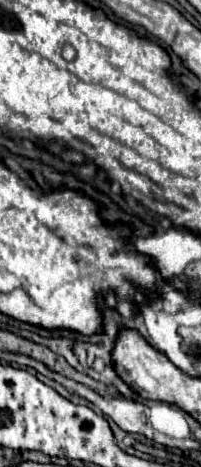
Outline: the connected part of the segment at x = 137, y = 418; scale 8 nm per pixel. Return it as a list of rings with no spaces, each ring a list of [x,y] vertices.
[[[44,367],[44,375],[50,377],[50,379],[54,379],[54,381],[58,381],[58,383],[62,383],[72,393],[76,393],[76,395],[88,399],[90,403],[94,403],[104,415],[112,417],[122,431],[140,433],[140,435],[144,435],[144,437],[148,437],[152,441],[158,441],[158,443],[162,443],[162,445],[168,447],[168,437],[162,435],[162,433],[158,433],[158,431],[154,431],[154,427],[150,425],[146,405],[142,405],[138,401],[128,401],[128,399],[110,399],[110,401],[106,401],[102,395],[98,395],[92,389],[88,389],[86,385],[76,383],[72,379],[66,379],[62,375],[56,375],[56,373],[52,373],[46,367]]]

